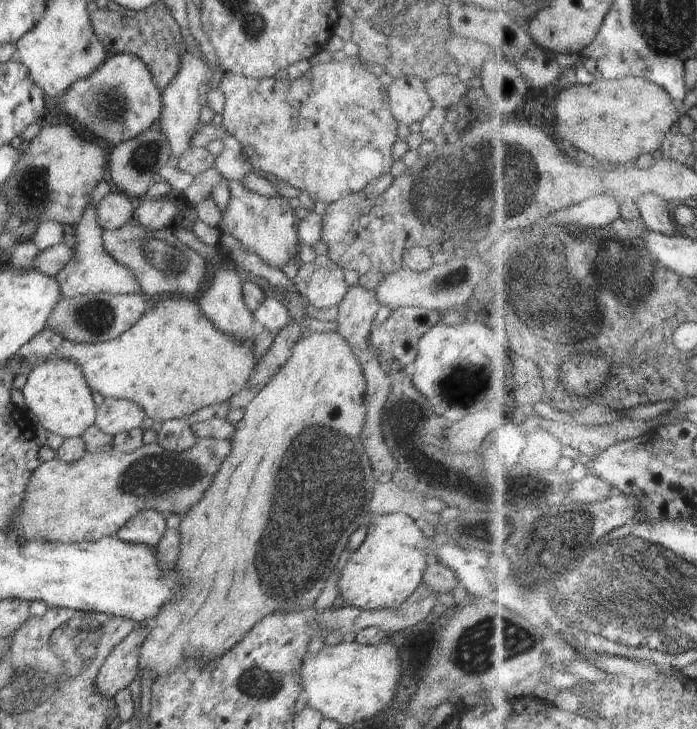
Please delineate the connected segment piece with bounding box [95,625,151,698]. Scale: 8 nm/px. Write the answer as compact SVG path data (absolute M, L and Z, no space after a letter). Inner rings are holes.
M137 626L117 644L104 659L95 686L102 696L114 698L116 692L126 688L141 672L139 654L151 628Z

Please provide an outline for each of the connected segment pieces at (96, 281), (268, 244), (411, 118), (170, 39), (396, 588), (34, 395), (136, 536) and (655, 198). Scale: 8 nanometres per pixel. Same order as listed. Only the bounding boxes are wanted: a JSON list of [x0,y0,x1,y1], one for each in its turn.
[[54,205,157,305],[218,181,302,269],[388,76,434,127],[89,1,183,92],[337,513,429,611],[22,359,97,439],[115,509,166,547],[640,193,680,235]]

